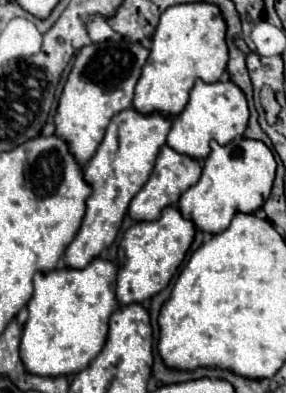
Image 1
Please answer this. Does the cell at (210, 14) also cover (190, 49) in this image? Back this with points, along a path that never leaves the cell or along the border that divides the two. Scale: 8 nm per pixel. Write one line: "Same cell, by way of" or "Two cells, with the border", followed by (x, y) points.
Same cell, by way of (200, 29)

